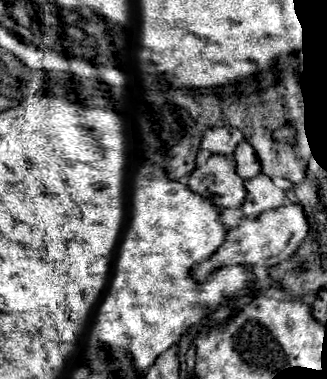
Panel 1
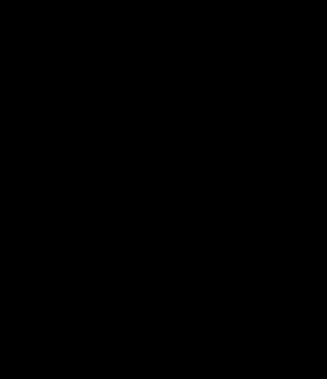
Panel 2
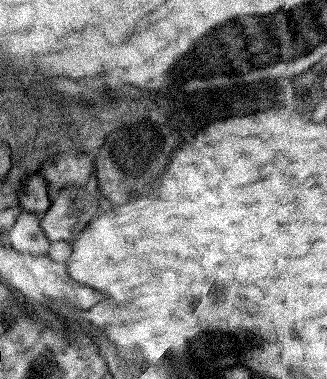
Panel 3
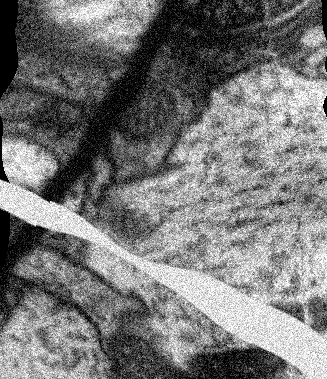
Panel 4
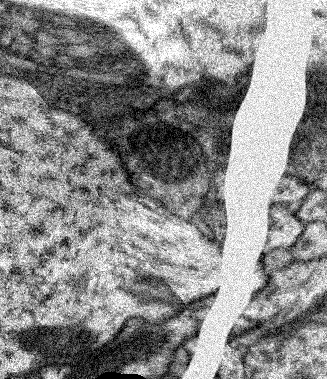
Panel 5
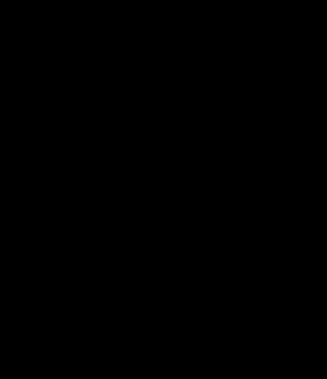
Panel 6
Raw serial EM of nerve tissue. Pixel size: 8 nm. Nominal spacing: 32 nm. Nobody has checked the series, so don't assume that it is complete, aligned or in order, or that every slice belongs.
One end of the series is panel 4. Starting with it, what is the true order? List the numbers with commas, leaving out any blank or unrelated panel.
4, 5, 3, 1

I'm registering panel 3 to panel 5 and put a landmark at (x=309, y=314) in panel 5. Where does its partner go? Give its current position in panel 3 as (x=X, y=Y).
(x=36, y=305)

